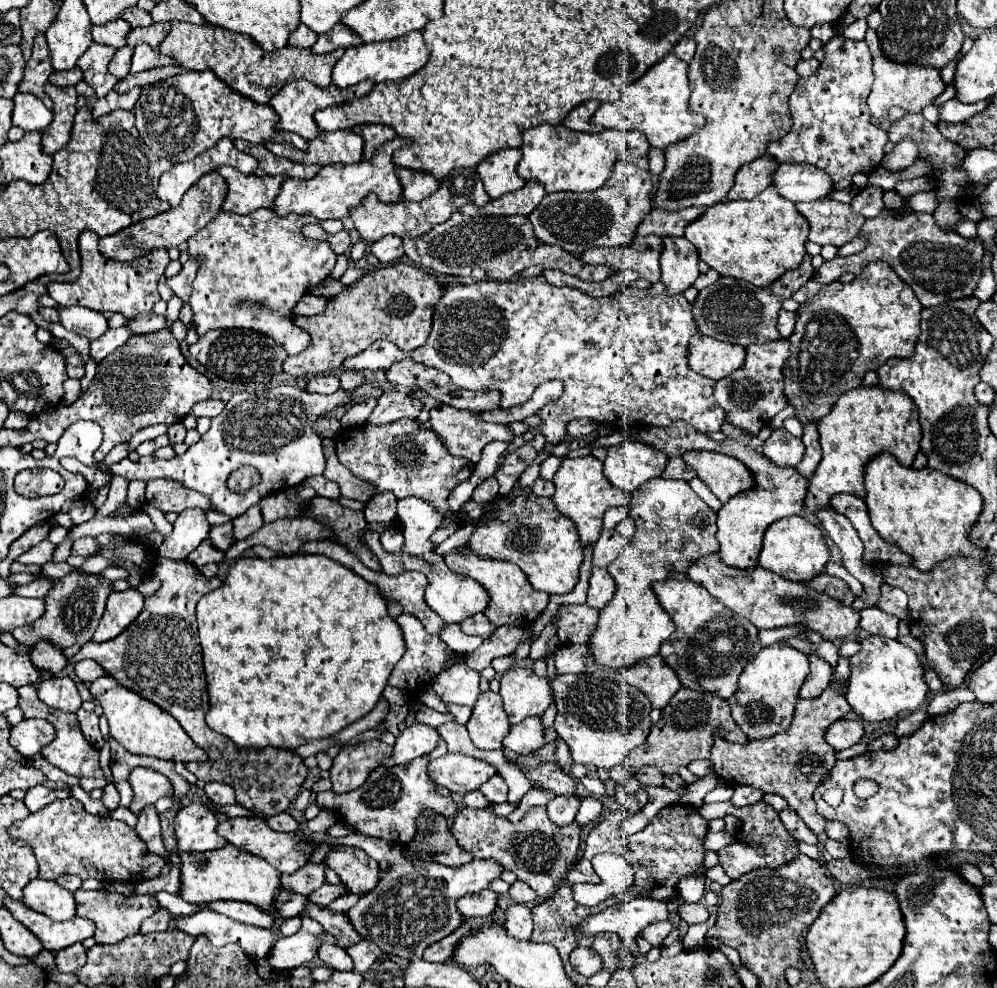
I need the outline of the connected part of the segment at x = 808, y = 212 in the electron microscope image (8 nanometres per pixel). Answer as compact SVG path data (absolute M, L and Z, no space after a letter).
M828 200L828 202L800 202L798 212L810 222L810 240L818 244L844 246L856 234L860 234L866 218L860 218L850 204Z

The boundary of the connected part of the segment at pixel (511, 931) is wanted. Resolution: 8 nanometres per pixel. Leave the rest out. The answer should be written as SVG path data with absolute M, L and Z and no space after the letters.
M524 904L510 906L506 910L506 924L504 924L508 936L518 940L530 940L532 934L532 912Z

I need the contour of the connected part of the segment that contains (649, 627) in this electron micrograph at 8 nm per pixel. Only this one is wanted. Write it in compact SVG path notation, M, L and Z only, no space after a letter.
M652 478L632 492L630 516L636 522L636 534L624 552L608 566L616 580L614 598L600 610L598 626L586 642L592 660L602 668L626 668L642 658L658 654L662 642L674 626L666 610L658 604L650 584L664 580L670 570L686 572L690 562L718 552L716 514L684 480Z

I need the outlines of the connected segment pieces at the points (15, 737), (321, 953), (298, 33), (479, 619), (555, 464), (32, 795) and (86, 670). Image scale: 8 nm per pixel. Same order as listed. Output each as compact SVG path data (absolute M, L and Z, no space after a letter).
M22 720L20 724L12 726L10 732L10 746L24 754L24 758L32 758L38 754L46 744L54 740L56 732L54 726L46 720Z
M322 944L318 950L318 958L332 970L352 970L352 958L346 954L346 950L334 944Z
M300 24L300 26L290 34L288 44L290 44L290 46L296 46L296 48L312 48L316 40L318 40L318 36L316 36L312 30L308 30L304 24Z
M476 614L476 616L468 618L468 620L464 620L460 624L460 628L462 628L464 634L468 634L468 636L480 636L482 640L490 638L492 632L496 630L496 626L484 614Z
M548 456L548 458L540 464L540 478L542 478L542 480L552 480L554 474L556 474L556 470L560 468L560 464L562 464L562 458L558 458L558 456Z
M34 786L34 788L30 788L28 792L26 792L26 796L24 796L24 804L26 804L26 808L28 810L40 810L40 808L44 808L46 804L50 804L50 802L54 802L56 800L56 794L54 794L54 790L50 790L50 788L44 788L44 786Z
M80 660L74 664L74 670L76 670L78 680L82 680L82 682L94 682L96 678L106 676L106 670L94 660Z

